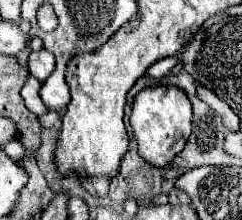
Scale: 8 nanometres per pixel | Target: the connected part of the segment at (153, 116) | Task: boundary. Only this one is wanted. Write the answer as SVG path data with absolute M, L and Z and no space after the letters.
M149 85L135 95L131 107L131 127L139 147L139 155L155 167L163 167L183 151L191 135L191 101L181 87L175 85Z

